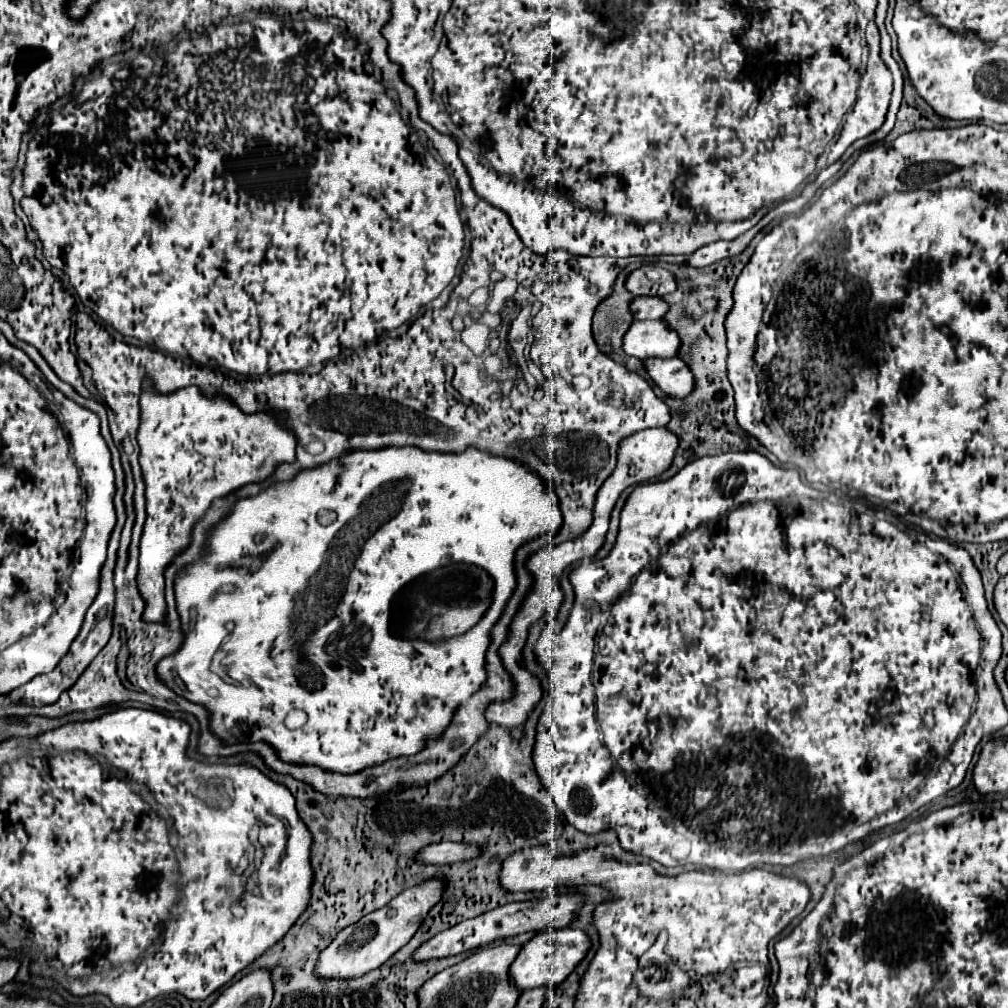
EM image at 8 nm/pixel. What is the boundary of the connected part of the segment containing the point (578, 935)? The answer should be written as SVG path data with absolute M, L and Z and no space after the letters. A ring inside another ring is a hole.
M565 927L565 929L551 929L545 933L537 933L531 941L527 941L521 947L515 963L511 965L511 971L509 971L511 981L523 991L533 989L533 987L541 987L541 985L549 985L549 987L559 985L587 957L589 949L591 949L591 939L581 929Z

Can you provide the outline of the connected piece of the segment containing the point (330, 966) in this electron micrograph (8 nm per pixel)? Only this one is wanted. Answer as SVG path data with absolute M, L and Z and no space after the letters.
M427 879L423 881L423 885L415 885L399 893L383 909L365 915L355 925L349 925L333 939L333 943L327 949L323 949L323 953L319 955L315 973L319 977L349 979L381 967L393 953L397 953L403 945L411 941L411 937L417 933L427 913L437 905L437 901L443 899L443 889L447 889L447 881Z

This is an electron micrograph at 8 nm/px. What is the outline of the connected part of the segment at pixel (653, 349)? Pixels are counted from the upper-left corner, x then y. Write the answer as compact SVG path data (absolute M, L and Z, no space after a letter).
M665 319L659 321L635 321L623 337L623 351L627 355L643 357L677 357L679 335L667 325Z

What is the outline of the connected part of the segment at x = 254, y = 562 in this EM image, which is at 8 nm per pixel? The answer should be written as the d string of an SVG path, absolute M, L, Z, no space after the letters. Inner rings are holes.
M391 447L391 449L375 449L375 451L363 451L363 453L359 453L357 449L349 453L351 457L347 457L343 465L319 465L319 469L303 469L303 473L297 473L297 477L293 477L291 481L283 481L283 485L271 485L271 489L265 487L255 497L237 499L231 507L231 513L221 523L217 523L215 527L207 531L201 557L195 563L187 565L183 573L177 573L175 583L173 583L177 613L179 613L181 629L183 629L183 645L171 657L165 657L163 661L159 661L155 669L155 673L159 673L159 681L163 681L165 685L171 685L171 689L175 689L175 695L187 701L195 701L199 705L207 705L207 711L211 713L209 729L211 733L215 733L215 737L219 737L219 741L223 741L223 745L237 745L237 743L243 743L243 739L247 743L267 741L267 745L275 745L275 749L279 749L281 761L287 761L291 765L315 765L319 769L327 769L329 773L355 773L355 769L365 769L367 765L381 765L383 761L389 761L391 757L411 757L419 753L419 749L423 749L423 745L427 745L431 737L439 737L439 733L447 729L447 725L451 723L451 713L455 713L455 709L459 709L459 705L463 705L463 701L467 701L471 693L477 693L479 689L483 689L483 685L487 685L487 671L485 671L487 655L485 653L491 643L491 629L499 621L503 613L503 605L507 605L507 601L511 599L511 593L515 593L515 549L519 549L519 545L527 541L533 541L535 537L555 533L563 525L563 515L561 515L557 497L551 493L551 489L547 489L547 485L543 485L543 481L539 481L539 477L535 477L535 473L531 473L531 469L523 469L519 461L507 461L507 457L491 457L491 453L481 453L477 449L465 449L463 453L423 453L423 449ZM323 509L335 511L337 517L331 525L319 523L317 513ZM259 533L265 535L263 543L255 543L255 537ZM451 563L477 565L486 569L491 579L495 581L495 597L493 597L491 609L485 613L485 617L479 622L479 627L474 626L469 633L452 637L441 643L431 643L417 639L417 637L403 637L403 633L391 633L391 605L395 605L395 593L399 593L402 587L411 585L415 577L431 573L439 569L439 565L451 565ZM223 585L233 585L233 589L229 593L217 593L219 587ZM293 611L297 617L295 625L291 619ZM227 623L235 623L235 641L227 641L229 637L229 631L225 629ZM219 647L229 651L223 661L225 673L229 667L237 669L239 663L245 665L249 659L247 683L235 681L235 673L233 677L231 673L227 673L227 681L223 681L221 675L209 671L211 659ZM303 651L305 651L305 661L309 663L299 663L297 653L303 653ZM291 709L301 709L307 713L307 723L303 727L299 729L285 727L283 721ZM237 729L245 737L237 737Z

